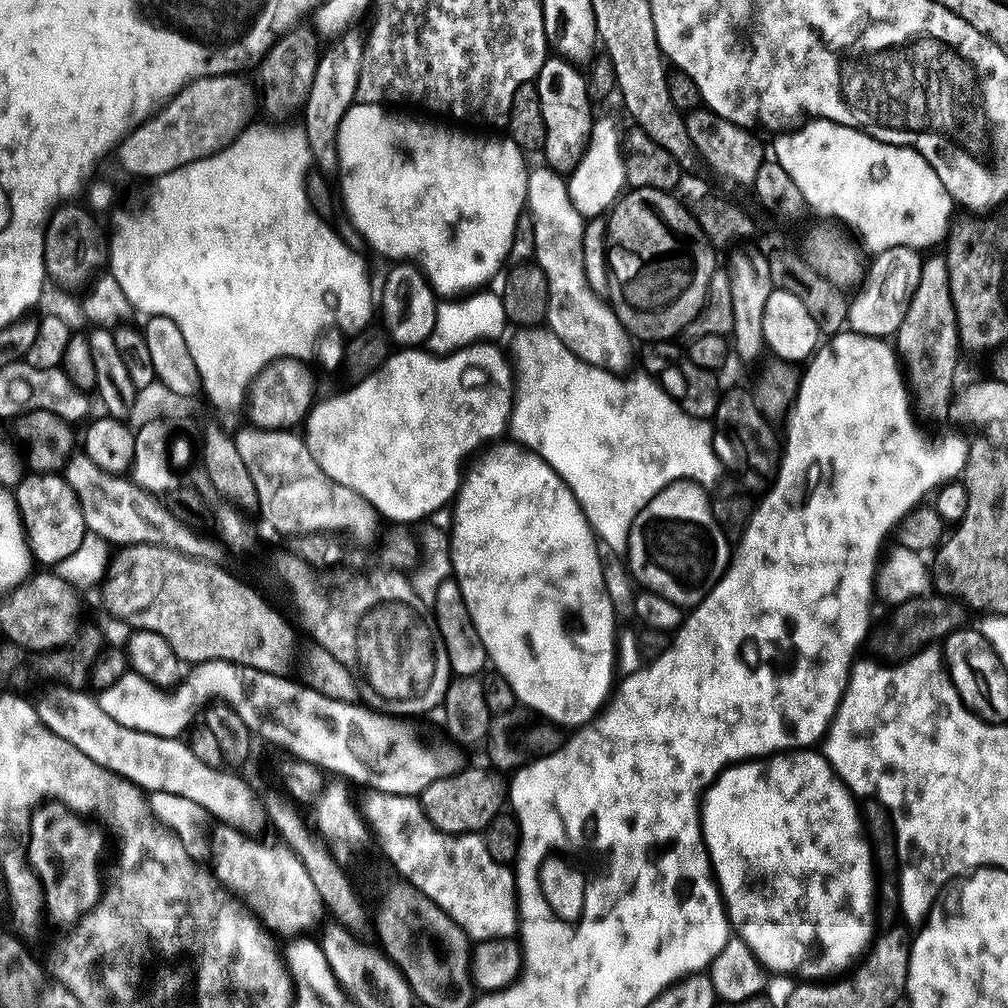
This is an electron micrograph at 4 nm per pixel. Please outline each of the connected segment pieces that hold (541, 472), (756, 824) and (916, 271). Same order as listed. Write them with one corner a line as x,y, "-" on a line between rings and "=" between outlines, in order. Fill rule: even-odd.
517,442
504,443
493,443
489,447
492,449
473,468
471,465
463,473
460,491
457,492
451,509
452,576
462,590
462,598
466,598
466,610
470,610
470,618
474,618
474,630
478,630
478,638
482,638
482,646
488,652
491,667
496,667
493,669
510,686
510,690
514,690
517,701
537,717
561,729
575,730
584,727
596,716
608,703
614,688
612,675
616,672
616,624
618,625
618,617
612,605
614,596
613,593
608,593
608,584
604,581
604,564
600,561
601,545
570,486
562,482
560,475
535,450
529,450
=
807,748
778,752
758,760
734,764
724,769
720,777
708,787
707,792
703,793
700,828
704,831
704,844
708,848
712,870
716,873
716,884
720,887
721,898
724,899
724,911
728,914
731,931
739,940
746,942
746,946
750,946
752,953
760,959
769,973
797,972
800,978
820,982
831,977
828,976
831,972
847,973
865,955
874,939
872,907
876,904
876,868
872,865
872,844
864,837
864,824
860,821
855,799
857,797
836,775
828,759
819,751
=
905,246
903,248
885,247
884,252
876,256
876,261
871,261
870,271
866,276
866,283
855,289
854,295
848,301
847,327
853,332
863,336
879,336
881,338
892,338
895,332
901,331
900,323
906,318
908,307
912,305
912,299
916,297
916,291
920,285
920,278
924,274
925,261
915,247

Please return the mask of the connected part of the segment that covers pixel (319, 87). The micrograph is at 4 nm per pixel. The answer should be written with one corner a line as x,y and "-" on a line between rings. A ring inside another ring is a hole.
349,30
333,39
316,62
316,76
307,87
308,98
304,104
304,124
302,131
312,151
312,159
317,169
331,174
337,171
336,139
338,126
346,110
356,100
356,87
364,61
365,37

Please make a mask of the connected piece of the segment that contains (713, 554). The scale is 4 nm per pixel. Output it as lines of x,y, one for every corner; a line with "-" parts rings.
679,480
676,484
666,486
634,518
628,535
626,561
634,579
641,589
662,594
670,602
681,606
695,606
708,597
708,591
720,581
722,574
732,563
733,545
728,544
728,536
723,532
717,509
708,501
709,493
690,480

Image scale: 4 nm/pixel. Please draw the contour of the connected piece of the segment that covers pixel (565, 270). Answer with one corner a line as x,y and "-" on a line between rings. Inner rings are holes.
549,166
533,167
528,174
528,199
526,208
530,214
533,228
535,263
544,269
548,279
548,314
547,327
563,342
570,351
599,368
609,368
611,372
623,373
624,368
632,360
633,337
625,331
622,322
616,316
616,310
601,293
592,289
592,284
586,278
582,242
584,241
584,225
586,220
574,208
568,193
568,181
561,173

